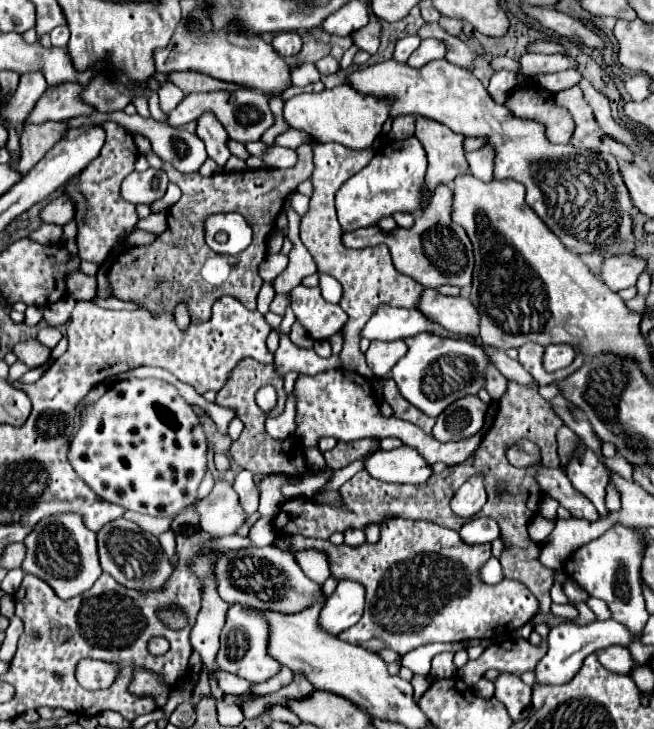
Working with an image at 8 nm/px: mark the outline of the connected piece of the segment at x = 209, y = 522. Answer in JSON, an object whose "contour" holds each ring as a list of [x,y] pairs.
{"contour":[[[218,480],[210,496],[196,502],[196,510],[200,514],[200,528],[212,538],[234,534],[246,522],[238,494],[226,480]]]}

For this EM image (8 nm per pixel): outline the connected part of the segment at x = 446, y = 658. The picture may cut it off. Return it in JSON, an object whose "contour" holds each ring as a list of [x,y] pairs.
{"contour":[[[442,652],[432,658],[432,670],[430,670],[430,680],[442,680],[442,678],[454,678],[456,676],[456,666],[452,662],[452,652]]]}

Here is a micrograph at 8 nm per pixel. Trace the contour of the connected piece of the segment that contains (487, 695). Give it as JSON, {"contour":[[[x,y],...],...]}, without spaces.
{"contour":[[[482,678],[482,680],[476,684],[474,692],[476,692],[480,698],[490,700],[490,698],[492,698],[492,694],[494,694],[494,682],[490,682],[490,680],[484,680],[484,678]]]}

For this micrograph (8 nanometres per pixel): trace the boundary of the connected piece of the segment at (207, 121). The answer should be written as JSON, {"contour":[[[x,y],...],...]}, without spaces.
{"contour":[[[204,112],[204,114],[198,118],[196,134],[204,140],[208,156],[210,156],[220,168],[224,168],[224,164],[226,164],[228,158],[230,158],[230,150],[228,150],[228,146],[226,146],[228,134],[226,134],[224,126],[220,126],[218,118],[216,118],[212,112]]]}

